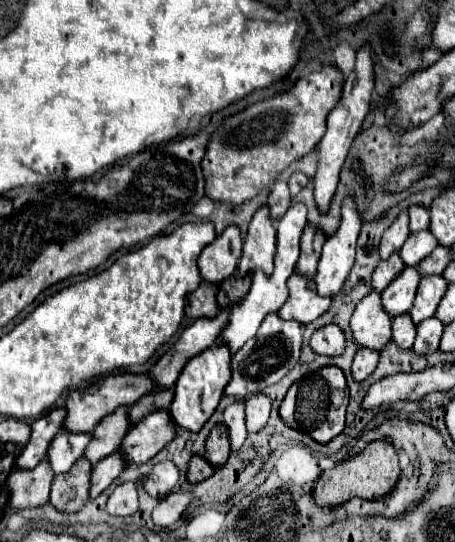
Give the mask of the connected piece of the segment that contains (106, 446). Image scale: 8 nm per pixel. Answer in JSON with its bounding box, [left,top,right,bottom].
[84,406,128,464]

